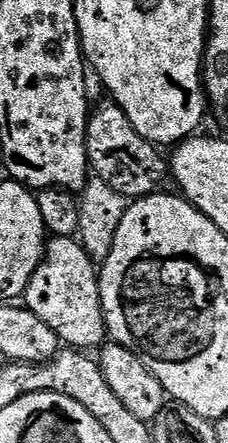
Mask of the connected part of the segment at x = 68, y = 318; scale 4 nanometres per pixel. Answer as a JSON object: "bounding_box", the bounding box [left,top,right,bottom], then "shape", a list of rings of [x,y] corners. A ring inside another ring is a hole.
{"bounding_box":[22,237,106,351],"shape":[[[52,237],[44,246],[44,256],[41,257],[34,275],[30,279],[28,289],[22,298],[23,304],[46,327],[50,327],[60,336],[65,346],[81,351],[92,351],[103,346],[106,341],[106,326],[104,323],[104,308],[100,302],[100,278],[98,265],[90,259],[90,255],[82,248],[76,237]]]}

